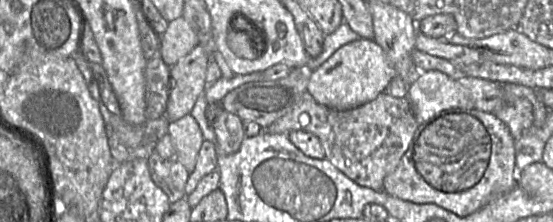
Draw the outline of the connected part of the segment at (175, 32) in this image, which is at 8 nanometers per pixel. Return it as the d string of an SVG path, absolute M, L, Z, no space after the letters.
M183 16L170 21L166 31L158 36L162 59L170 67L199 44L196 31Z

